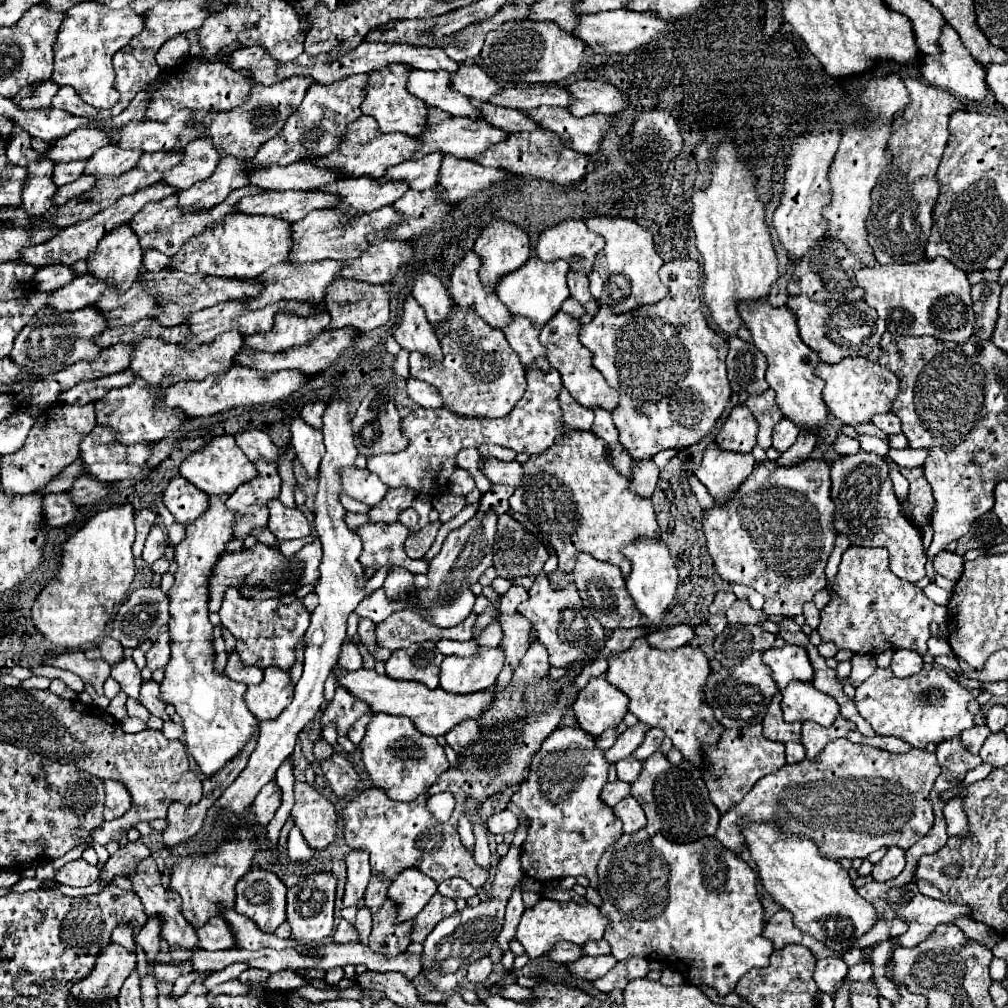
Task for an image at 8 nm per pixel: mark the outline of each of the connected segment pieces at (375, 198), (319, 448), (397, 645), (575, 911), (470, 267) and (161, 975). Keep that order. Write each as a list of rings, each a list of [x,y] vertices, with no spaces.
[[[371,177],[359,179],[339,179],[339,183],[329,183],[329,187],[319,187],[317,191],[329,191],[341,199],[335,209],[347,215],[363,215],[365,211],[375,211],[377,207],[393,205],[405,191],[407,183],[377,183]]]
[[[293,419],[291,423],[291,443],[297,451],[297,459],[305,467],[309,477],[317,477],[319,463],[325,455],[325,445],[323,445],[323,435],[319,429],[309,427],[303,419]]]
[[[409,609],[395,611],[387,617],[387,621],[377,625],[377,643],[379,647],[387,647],[391,651],[409,647],[411,643],[421,641],[437,641],[437,639],[453,639],[453,641],[467,641],[473,637],[473,627],[477,621],[477,613],[469,615],[465,623],[459,623],[453,629],[439,629],[429,625],[421,615]]]
[[[541,899],[533,909],[527,909],[523,913],[519,929],[517,929],[517,939],[525,947],[529,957],[535,959],[559,941],[571,941],[575,945],[583,945],[591,939],[603,939],[607,927],[609,927],[609,919],[605,919],[605,915],[601,915],[599,907],[595,907],[591,903],[581,905],[575,901],[563,903],[563,901]]]
[[[467,249],[461,257],[459,267],[453,269],[451,275],[451,297],[459,305],[471,305],[475,307],[477,315],[487,321],[491,327],[503,329],[509,325],[509,311],[507,307],[497,299],[497,293],[493,289],[487,289],[479,279],[479,267],[481,259],[477,259],[473,249]]]
[[[163,963],[155,965],[155,979],[157,981],[173,983],[175,977],[179,977],[179,965],[163,965]]]

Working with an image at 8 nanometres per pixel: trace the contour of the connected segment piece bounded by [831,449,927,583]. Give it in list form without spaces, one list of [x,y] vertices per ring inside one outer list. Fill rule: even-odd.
[[[859,449],[855,455],[843,455],[831,465],[831,499],[835,503],[833,527],[839,535],[849,539],[849,545],[859,547],[885,547],[889,551],[889,569],[905,579],[919,581],[925,577],[925,553],[921,533],[903,519],[899,499],[893,493],[889,465],[877,453]],[[893,517],[899,517],[893,523]]]

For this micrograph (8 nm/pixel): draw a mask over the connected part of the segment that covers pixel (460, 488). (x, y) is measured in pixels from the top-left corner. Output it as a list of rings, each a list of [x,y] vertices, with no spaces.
[[[457,467],[457,471],[453,471],[453,479],[449,479],[449,487],[455,495],[467,495],[471,489],[475,489],[475,481],[465,469]]]

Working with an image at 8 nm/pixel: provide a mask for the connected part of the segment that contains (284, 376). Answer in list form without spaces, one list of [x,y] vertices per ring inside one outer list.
[[[235,365],[227,373],[221,375],[209,375],[201,381],[197,379],[185,379],[173,387],[167,387],[163,395],[159,397],[159,407],[165,409],[179,409],[189,417],[199,417],[199,415],[213,415],[227,411],[231,407],[241,407],[241,405],[257,405],[257,403],[273,403],[279,399],[285,399],[293,391],[297,391],[301,385],[307,383],[307,375],[299,371],[275,371],[273,375],[249,367]]]

